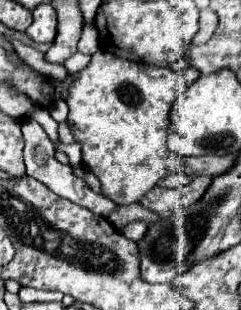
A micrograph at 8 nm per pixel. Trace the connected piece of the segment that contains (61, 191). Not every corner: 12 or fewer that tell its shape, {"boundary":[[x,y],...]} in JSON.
{"boundary":[[31,117],[23,119],[29,177],[59,197],[109,217],[113,201],[91,191]]}

